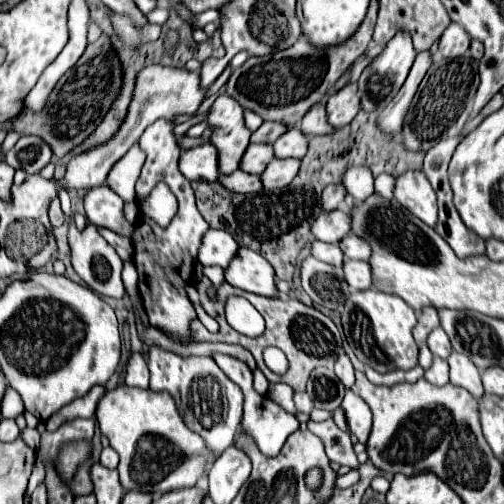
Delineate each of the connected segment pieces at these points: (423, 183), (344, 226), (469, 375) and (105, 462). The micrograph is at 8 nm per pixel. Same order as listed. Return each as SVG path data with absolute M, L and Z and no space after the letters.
M405 171L395 179L393 189L395 199L409 209L415 217L419 217L427 225L435 225L437 221L437 199L435 189L429 185L429 179L423 171Z
M329 211L329 213L321 213L315 223L313 223L313 235L319 241L325 243L339 243L343 237L349 235L351 229L351 221L349 221L349 211Z
M461 353L449 355L449 381L451 381L451 385L467 389L477 399L481 399L481 395L483 395L479 369L469 361L469 357L465 357Z
M105 447L105 449L103 449L103 453L101 453L99 463L101 463L103 467L115 469L115 467L117 467L117 463L119 463L119 455L117 455L117 453L115 453L111 447Z

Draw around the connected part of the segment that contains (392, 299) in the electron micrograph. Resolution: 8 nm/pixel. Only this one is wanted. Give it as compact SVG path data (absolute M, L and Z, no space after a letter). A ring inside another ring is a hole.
M369 289L351 293L343 305L341 321L345 337L357 359L379 373L389 373L395 369L413 369L417 365L417 345L411 335L417 317L415 311L397 295L385 295L381 291Z

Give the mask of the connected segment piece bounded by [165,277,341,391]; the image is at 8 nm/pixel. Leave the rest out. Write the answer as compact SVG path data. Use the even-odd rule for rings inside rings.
M201 277L199 283L197 283L197 293L199 293L199 299L201 299L201 305L203 309L221 325L221 331L211 335L209 331L203 331L203 325L197 325L197 321L191 321L191 333L187 339L183 337L177 337L173 333L165 333L169 339L177 341L177 343L201 343L201 341L223 341L223 343L237 343L241 347L245 347L247 351L253 353L255 361L257 361L257 367L265 373L265 377L269 379L269 383L287 383L289 387L293 387L295 391L305 391L305 383L309 379L309 373L319 367L319 365L333 365L333 361L337 359L337 351L339 351L339 343L337 343L337 337L341 337L339 329L335 327L335 323L325 317L321 311L317 311L315 307L307 307L303 305L301 301L297 299L287 299L287 301L281 301L281 299L269 299L269 297L261 297L261 295L253 295L253 293L247 293L247 291L241 291L229 283L223 283L217 291L217 301L209 301L207 299L207 289L211 287L211 281L207 277ZM229 295L239 295L239 297L245 297L265 319L265 333L251 339L251 337L245 337L245 335L239 335L235 333L227 321L225 321L225 301ZM265 347L279 347L285 355L287 355L287 361L289 361L289 369L285 375L275 375L271 373L265 363L263 363L263 349Z

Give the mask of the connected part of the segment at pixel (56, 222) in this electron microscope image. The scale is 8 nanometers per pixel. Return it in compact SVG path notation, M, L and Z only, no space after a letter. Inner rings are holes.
M53 199L53 201L51 201L51 207L49 207L49 219L51 219L51 225L53 225L53 227L59 227L59 225L65 223L65 213L63 213L63 209L61 209L59 199Z

